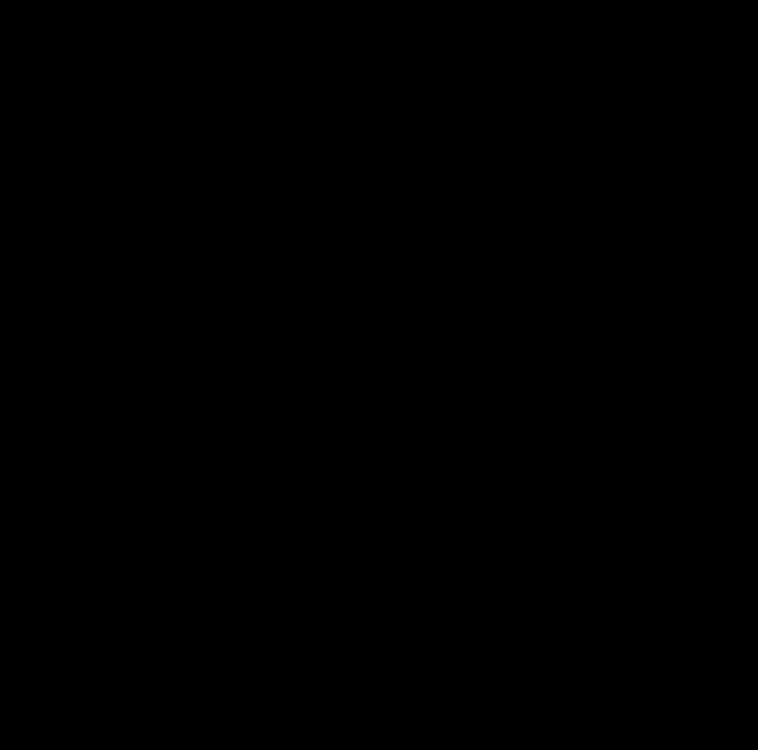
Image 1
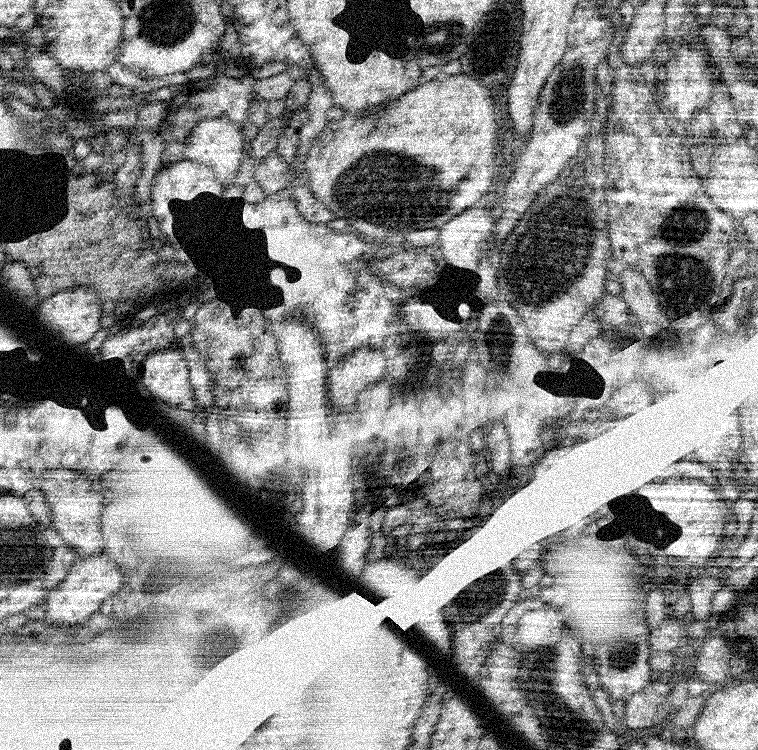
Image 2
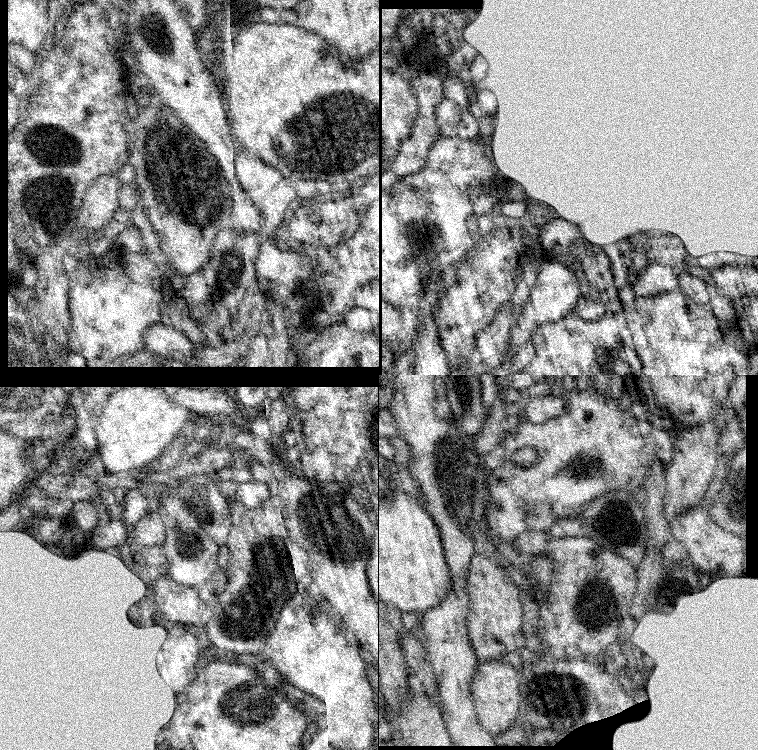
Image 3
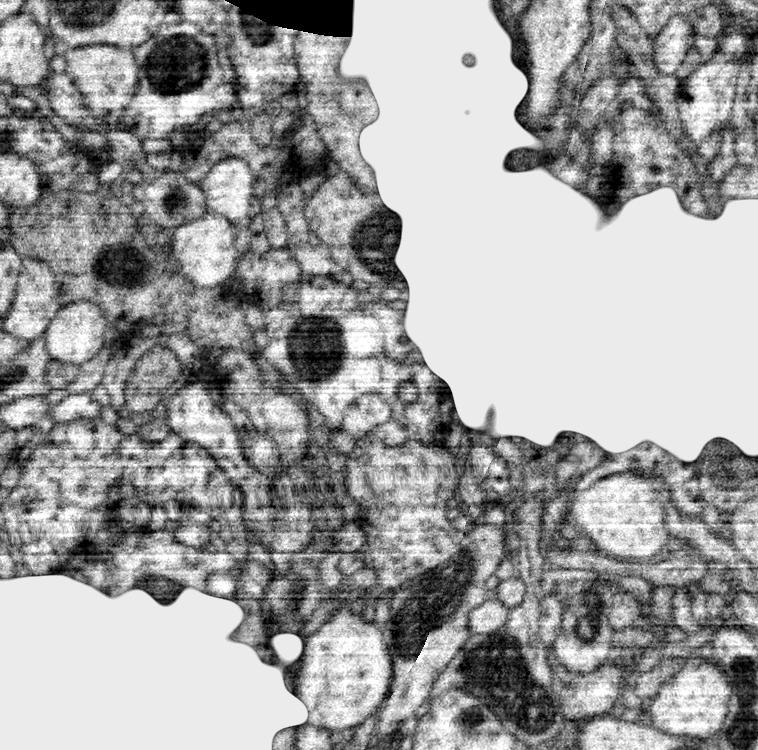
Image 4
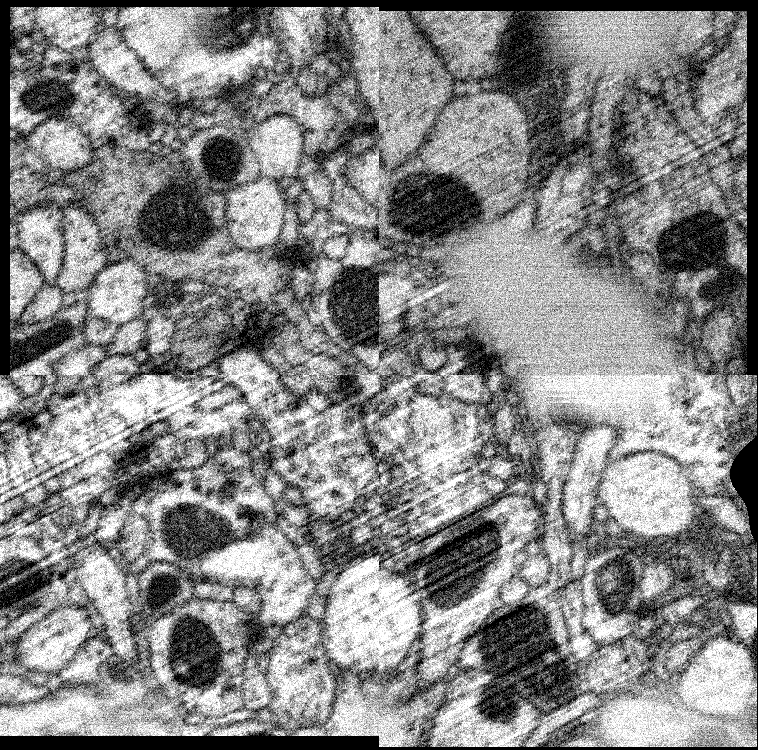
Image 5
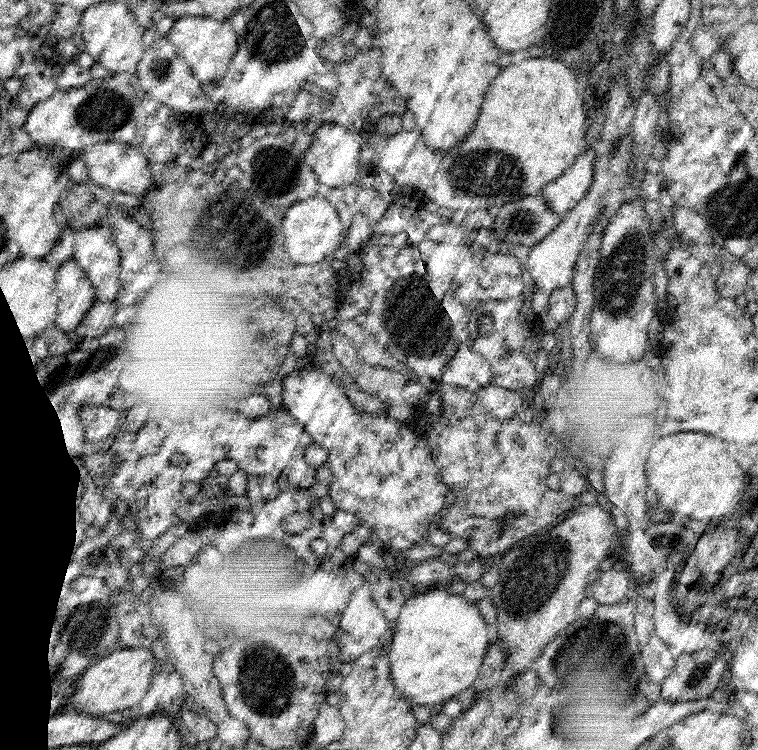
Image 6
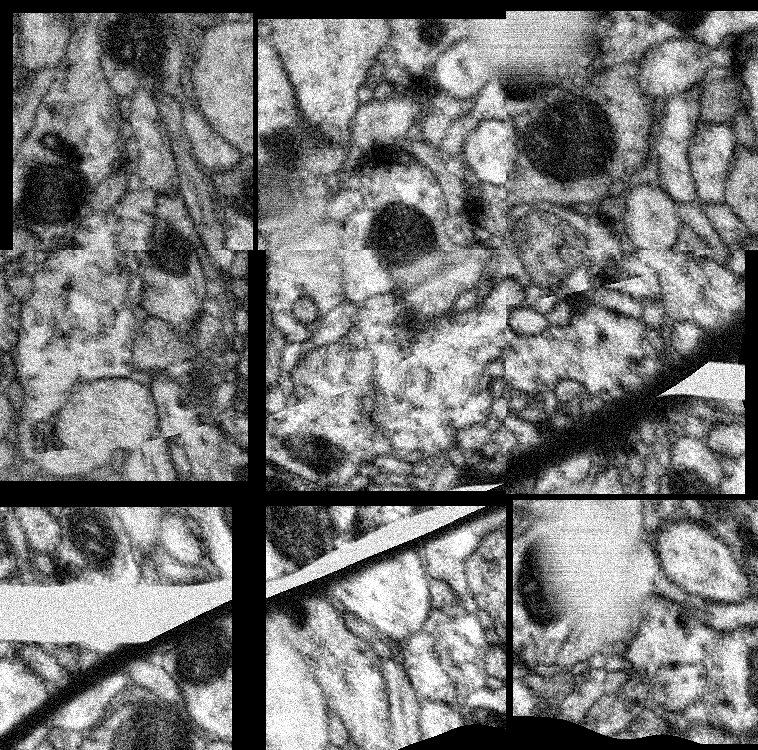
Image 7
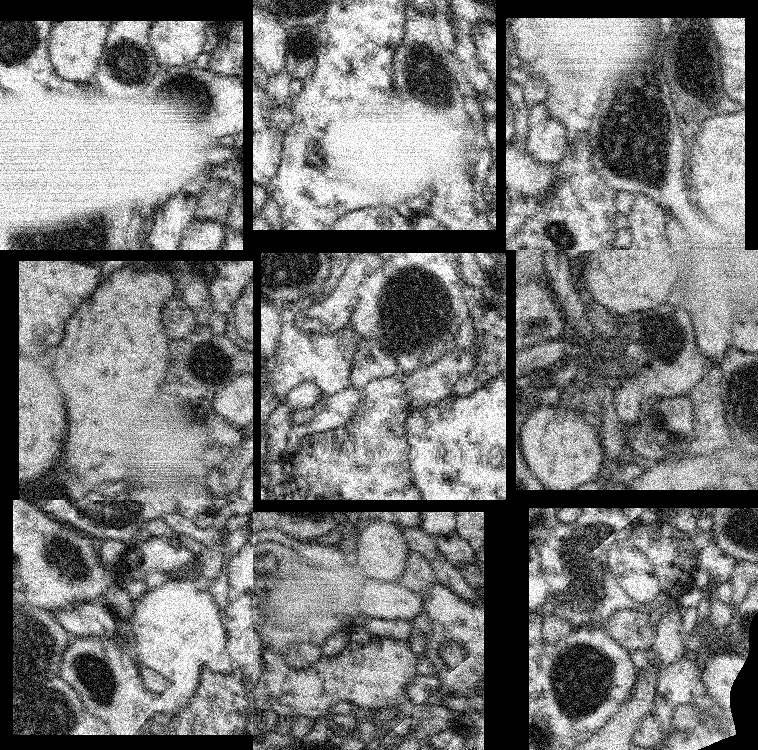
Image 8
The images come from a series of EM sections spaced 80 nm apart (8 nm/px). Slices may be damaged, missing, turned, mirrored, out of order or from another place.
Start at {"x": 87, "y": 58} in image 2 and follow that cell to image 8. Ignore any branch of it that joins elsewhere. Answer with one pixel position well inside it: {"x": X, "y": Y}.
{"x": 75, "y": 44}

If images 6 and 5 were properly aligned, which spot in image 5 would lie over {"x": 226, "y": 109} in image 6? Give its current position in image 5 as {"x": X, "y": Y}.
{"x": 174, "y": 97}

